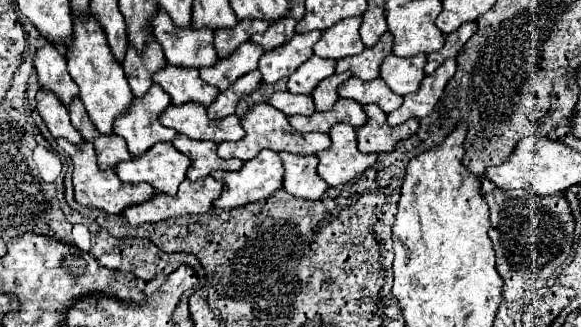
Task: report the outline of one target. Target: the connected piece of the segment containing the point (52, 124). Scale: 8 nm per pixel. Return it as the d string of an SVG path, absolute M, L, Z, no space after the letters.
M38 91L38 95L36 95L36 111L44 119L48 131L52 133L54 139L64 137L76 147L80 147L84 143L84 139L78 135L78 131L74 131L74 127L70 125L68 109L62 107L62 103L58 103L58 99L54 99L54 95L46 95L44 91Z

